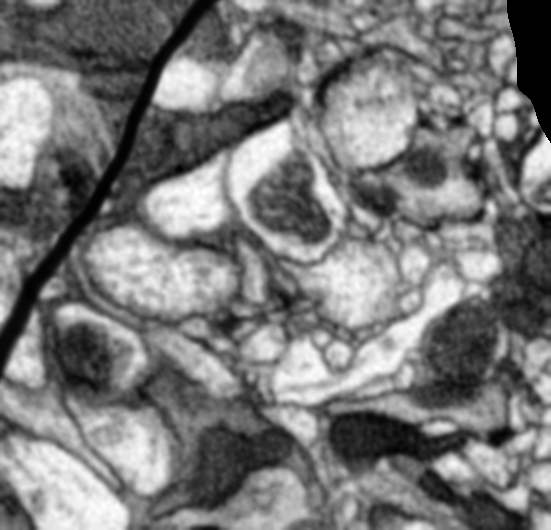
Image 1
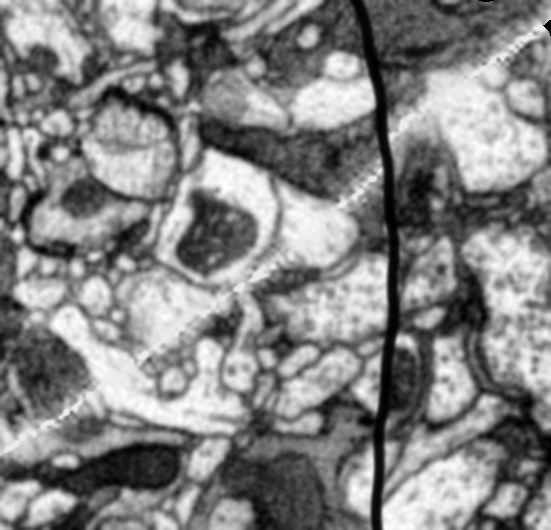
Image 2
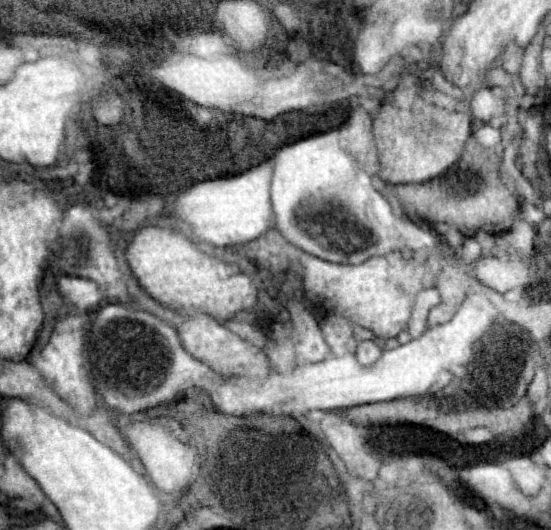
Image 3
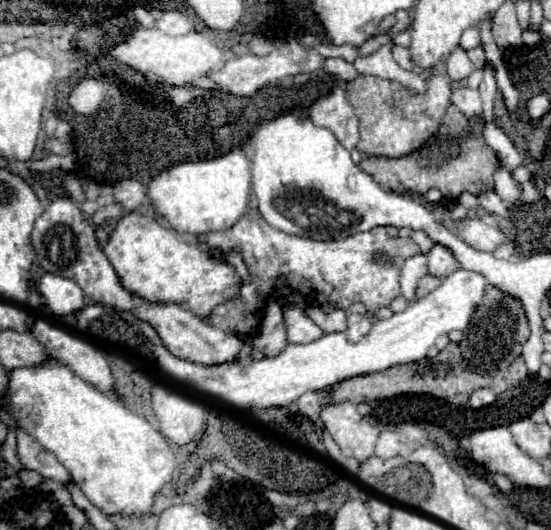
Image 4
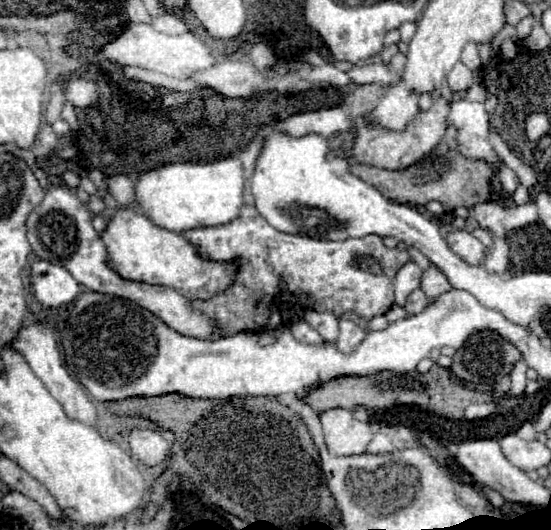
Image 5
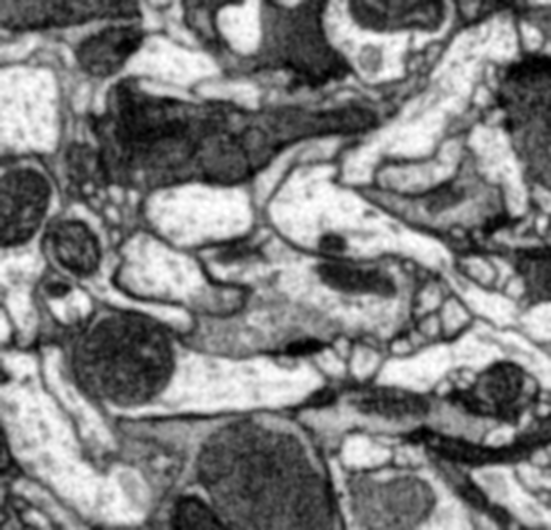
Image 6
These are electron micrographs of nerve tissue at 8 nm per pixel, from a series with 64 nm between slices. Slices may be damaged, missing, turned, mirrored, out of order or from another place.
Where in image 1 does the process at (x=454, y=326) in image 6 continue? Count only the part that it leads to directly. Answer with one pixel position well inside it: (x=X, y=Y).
(x=414, y=259)

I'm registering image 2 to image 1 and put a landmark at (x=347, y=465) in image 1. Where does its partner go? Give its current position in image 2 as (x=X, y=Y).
(x=164, y=496)

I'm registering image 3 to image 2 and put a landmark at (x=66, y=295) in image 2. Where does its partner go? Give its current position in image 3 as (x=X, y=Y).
(x=482, y=277)

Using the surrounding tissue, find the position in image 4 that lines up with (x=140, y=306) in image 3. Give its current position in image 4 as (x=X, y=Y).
(x=124, y=304)

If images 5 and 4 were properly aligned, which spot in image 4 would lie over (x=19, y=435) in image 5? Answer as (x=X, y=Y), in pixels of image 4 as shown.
(x=44, y=418)

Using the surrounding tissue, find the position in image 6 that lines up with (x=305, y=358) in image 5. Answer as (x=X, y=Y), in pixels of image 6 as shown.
(x=321, y=378)

